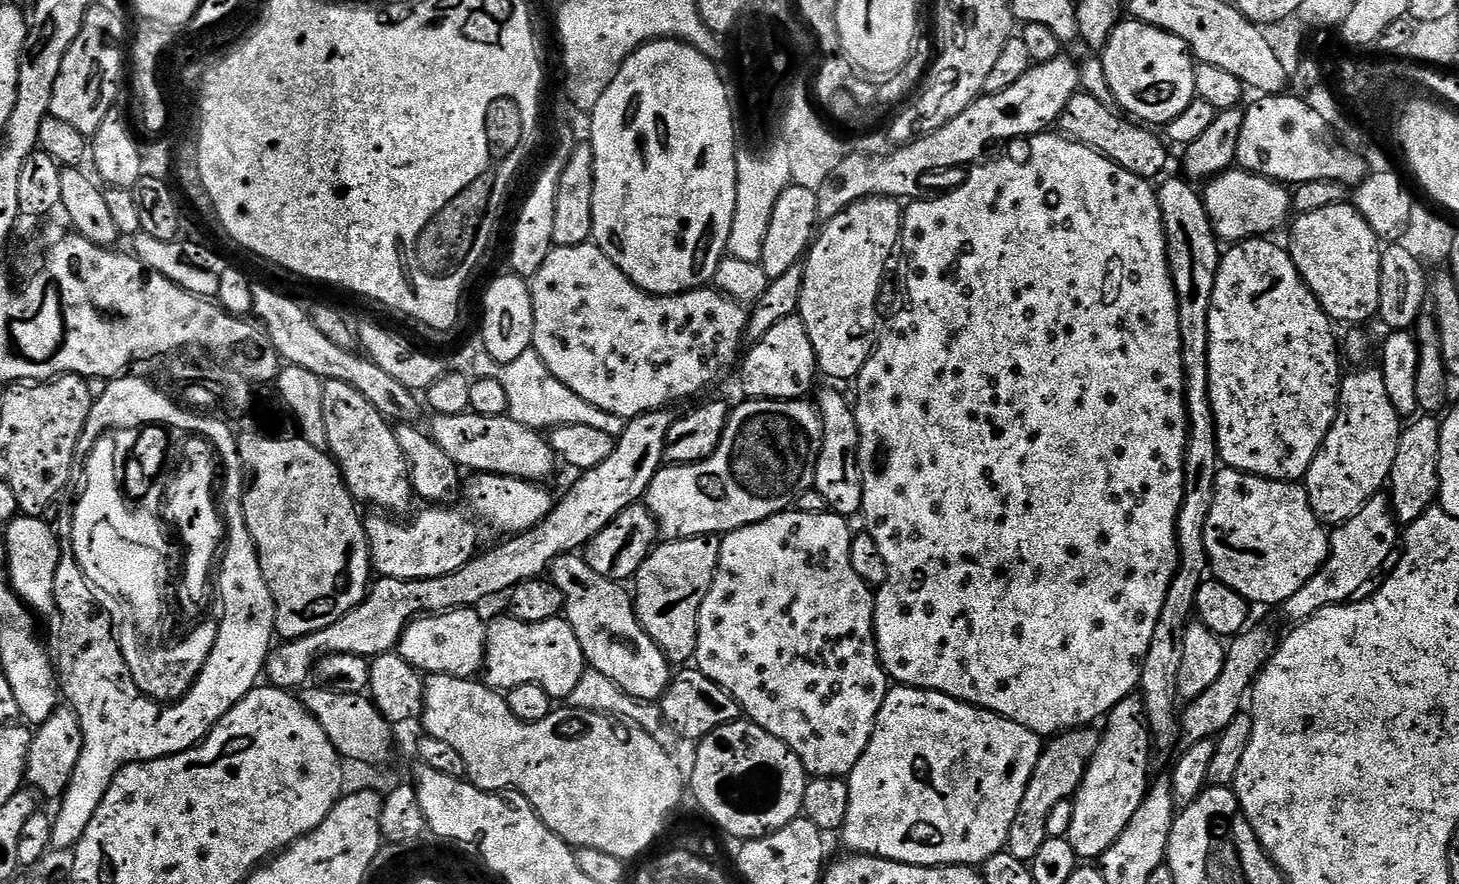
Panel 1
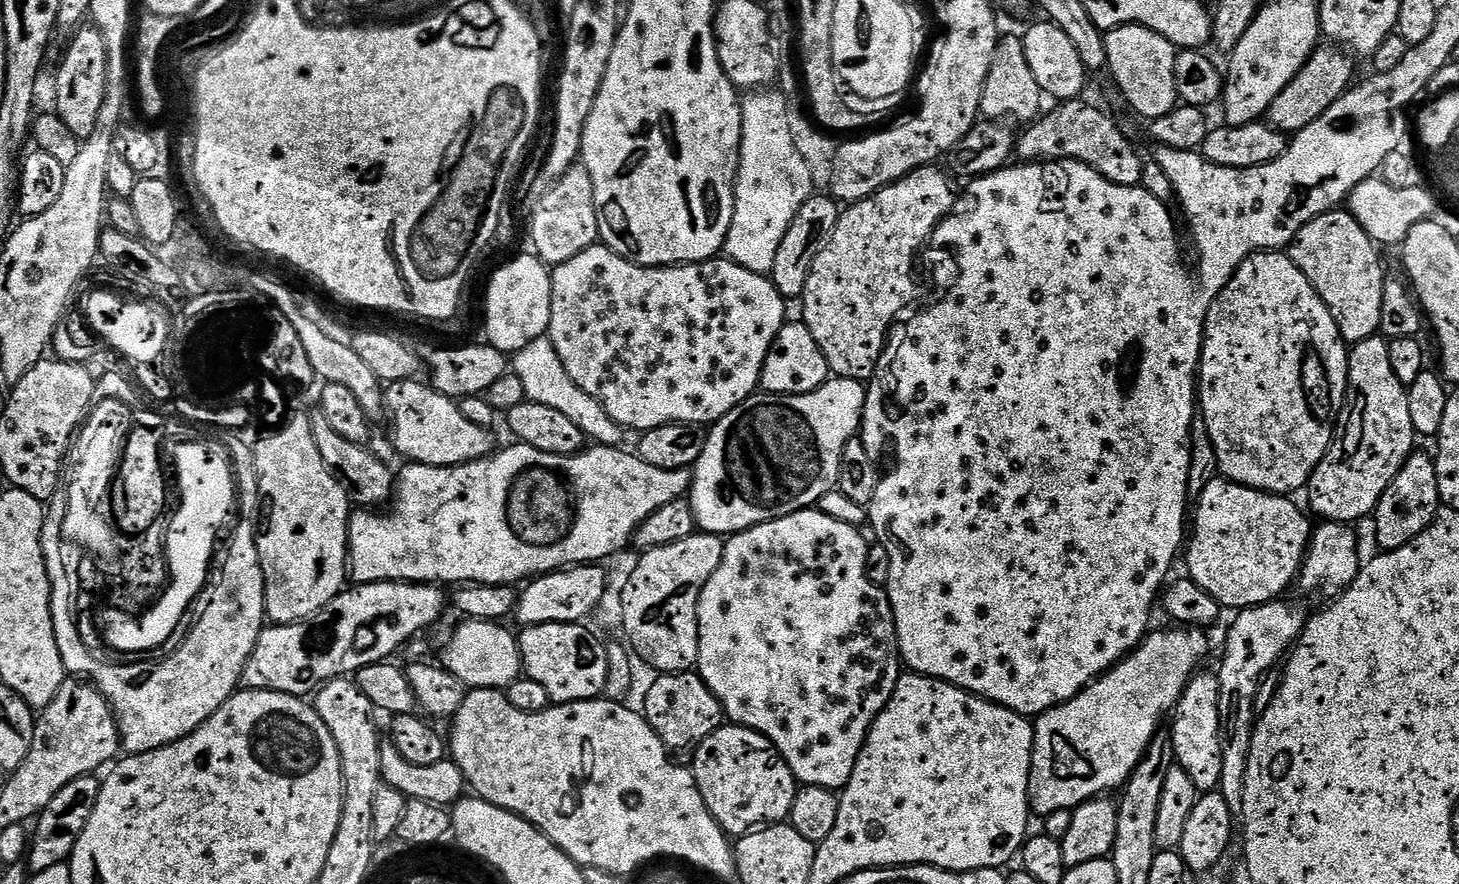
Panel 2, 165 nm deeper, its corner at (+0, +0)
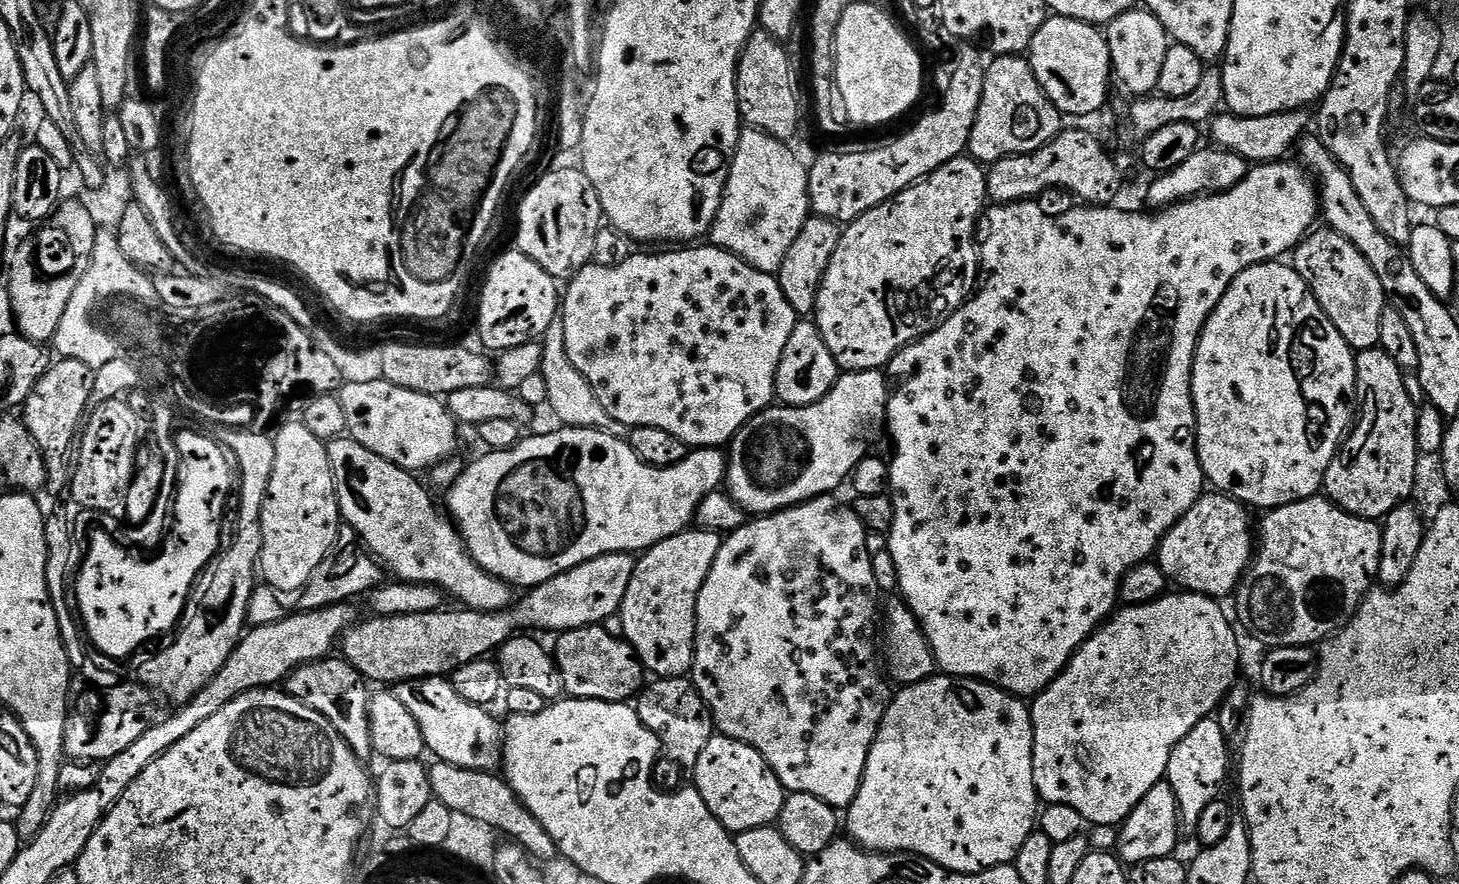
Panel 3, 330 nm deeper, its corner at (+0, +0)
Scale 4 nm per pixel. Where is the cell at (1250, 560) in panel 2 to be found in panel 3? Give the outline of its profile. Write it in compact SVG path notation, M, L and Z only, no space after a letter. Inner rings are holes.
M1208 490L1200 499L1190 506L1190 510L1180 521L1164 535L1164 541L1158 549L1158 563L1160 569L1168 575L1169 581L1177 589L1189 592L1199 592L1202 596L1221 598L1231 597L1244 579L1254 555L1254 520L1250 517L1249 509L1233 496L1225 496L1224 493Z

